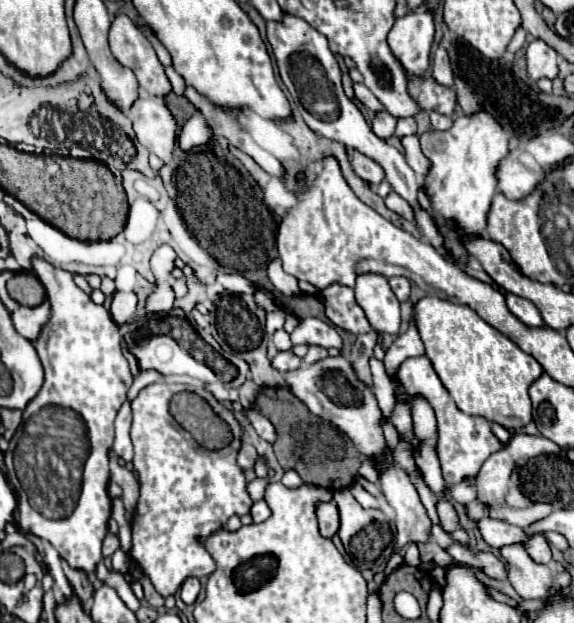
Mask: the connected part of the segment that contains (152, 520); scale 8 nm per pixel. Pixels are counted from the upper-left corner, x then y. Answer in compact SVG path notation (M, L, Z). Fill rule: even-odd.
M173 378L173 385L162 385L158 381L144 387L138 397L132 401L132 411L134 411L134 423L132 423L132 443L134 443L134 469L138 473L140 481L140 499L136 505L134 521L132 521L132 559L138 563L138 567L144 571L144 575L152 581L154 589L166 599L168 595L174 595L182 581L188 577L208 577L214 569L216 563L210 557L210 553L204 547L204 539L196 537L208 537L210 533L222 529L222 525L228 521L232 515L246 515L252 507L252 499L246 493L246 479L242 469L236 463L236 455L240 449L240 439L242 439L242 425L234 419L232 411L224 409L212 393L208 393L202 385L195 384L190 378L185 380ZM181 391L193 392L200 395L212 409L214 413L230 427L232 431L232 441L222 449L222 451L210 451L204 449L196 443L196 439L176 423L176 419L170 413L170 400L174 393Z

